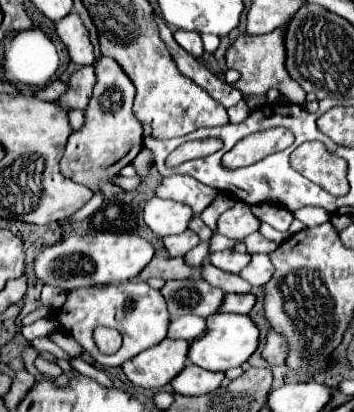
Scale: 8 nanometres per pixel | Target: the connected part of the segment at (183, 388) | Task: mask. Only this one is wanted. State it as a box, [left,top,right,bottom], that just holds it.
[171,363,225,395]

